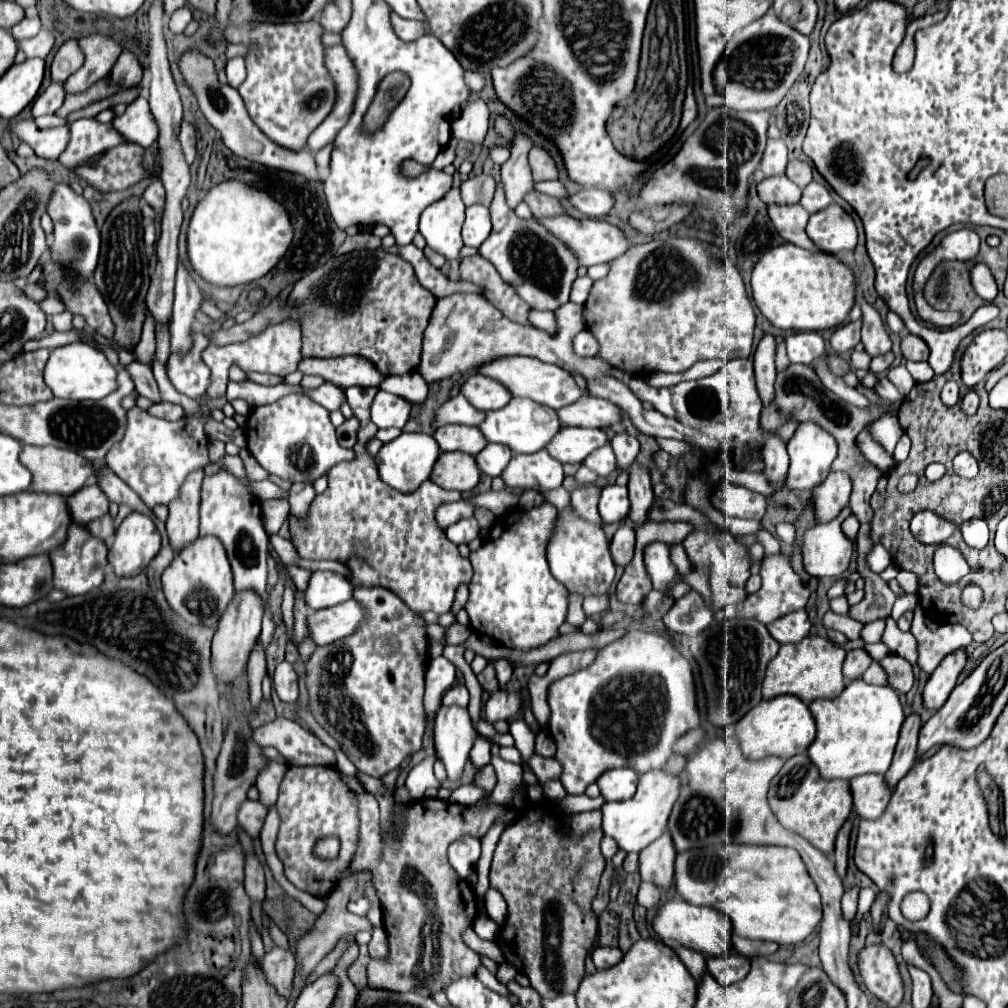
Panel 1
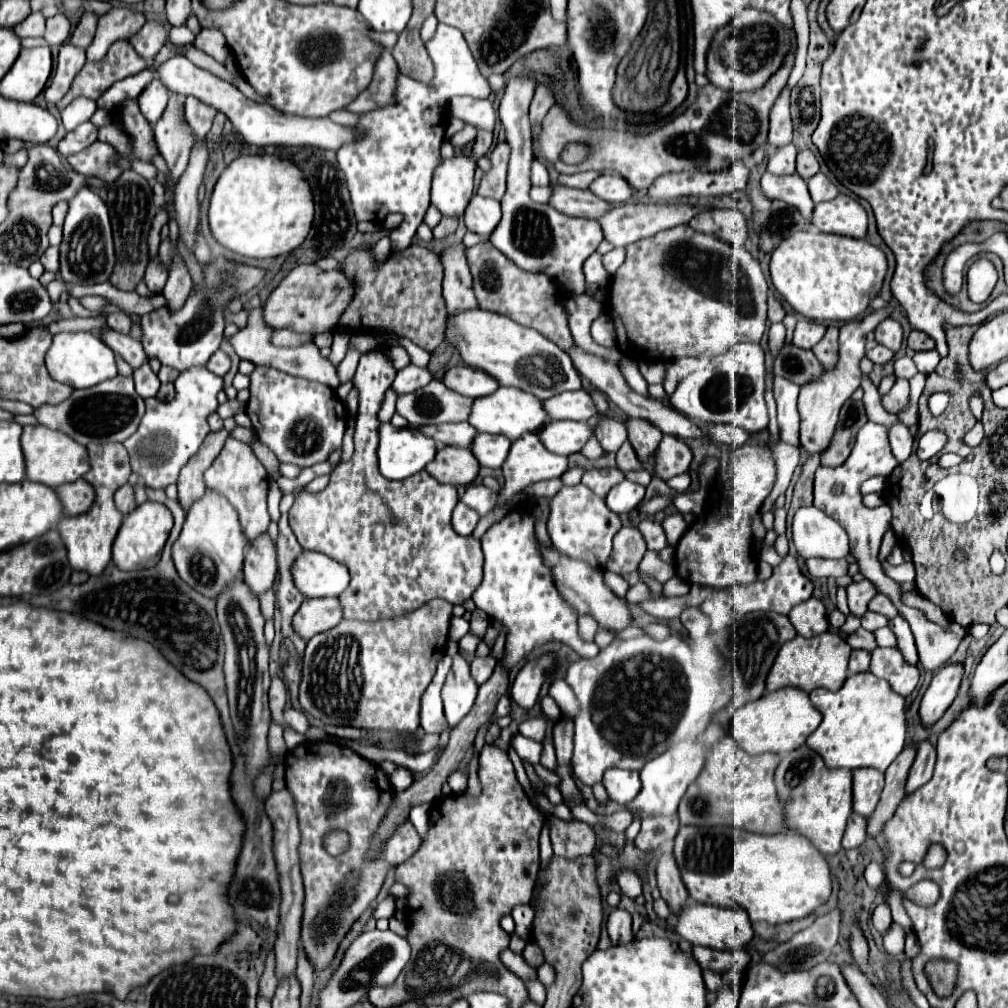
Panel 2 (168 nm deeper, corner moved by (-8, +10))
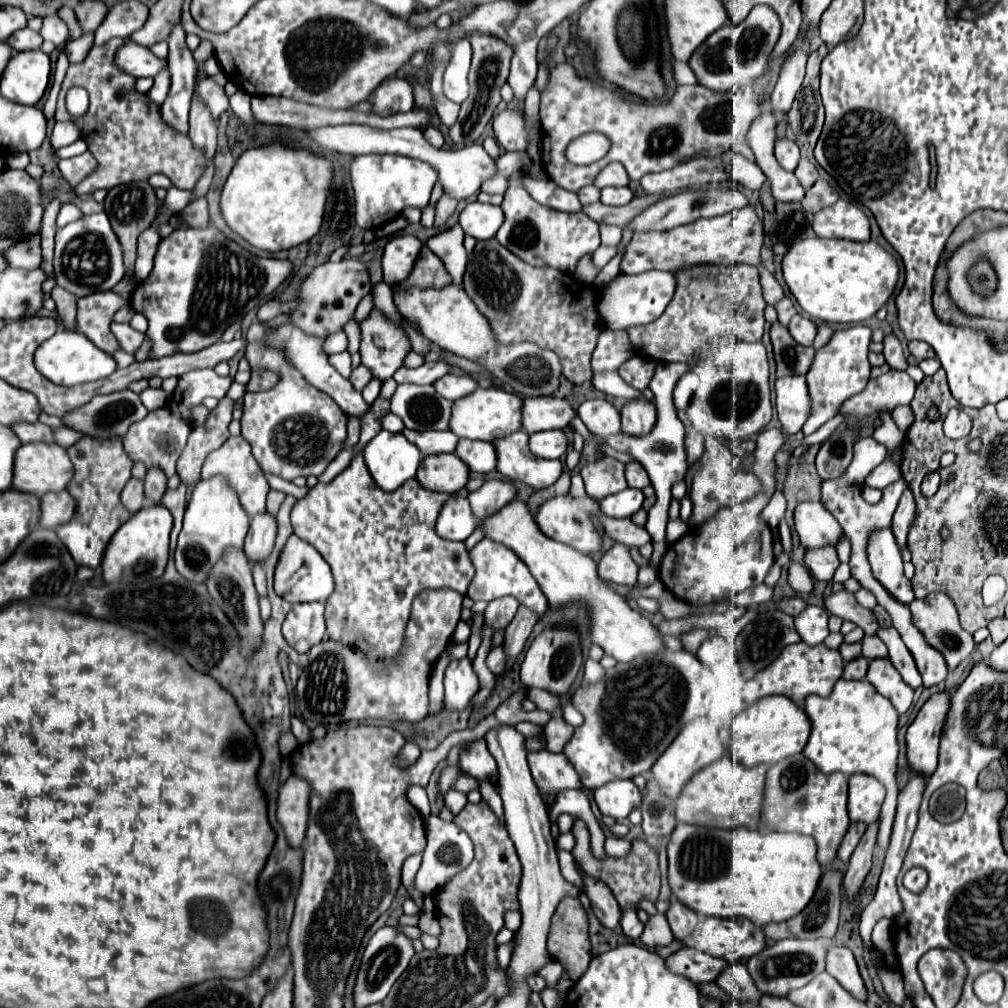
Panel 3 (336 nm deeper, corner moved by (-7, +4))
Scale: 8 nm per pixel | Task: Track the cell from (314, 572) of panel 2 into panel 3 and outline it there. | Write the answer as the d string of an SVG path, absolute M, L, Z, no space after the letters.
M295 534L285 542L277 566L275 566L275 594L279 594L283 600L287 600L289 604L297 604L297 602L325 602L333 588L333 574L329 570L329 564L323 560L323 556L305 540L297 538Z

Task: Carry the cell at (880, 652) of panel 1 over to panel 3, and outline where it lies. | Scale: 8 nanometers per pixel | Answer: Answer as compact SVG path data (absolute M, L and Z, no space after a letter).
M841 644L841 646L839 646L839 652L841 652L841 658L843 658L845 662L855 660L855 658L861 656L861 644Z

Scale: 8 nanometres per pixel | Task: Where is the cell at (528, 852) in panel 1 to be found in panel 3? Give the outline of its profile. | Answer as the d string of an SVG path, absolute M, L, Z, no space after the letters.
M565 898L553 916L547 940L549 954L565 962L569 978L577 982L589 966L591 944L587 914L577 898Z

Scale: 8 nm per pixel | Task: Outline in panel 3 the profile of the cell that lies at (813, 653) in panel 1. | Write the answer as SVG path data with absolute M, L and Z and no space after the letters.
M803 642L791 644L791 646L783 648L783 652L773 660L773 664L763 668L763 672L759 672L759 676L753 676L751 680L745 682L743 702L753 704L759 698L765 698L771 694L781 694L781 696L787 696L789 700L793 700L795 704L803 704L803 700L811 694L829 696L835 682L841 678L843 666L845 664L841 660L839 650L831 650L825 644L819 644L819 646L809 646Z

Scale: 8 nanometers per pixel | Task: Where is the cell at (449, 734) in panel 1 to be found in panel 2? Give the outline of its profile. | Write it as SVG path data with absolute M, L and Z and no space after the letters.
M456 654L452 670L442 688L444 714L446 714L450 728L456 728L462 722L462 718L472 710L476 692L478 692L478 684L472 682L470 666L460 654Z

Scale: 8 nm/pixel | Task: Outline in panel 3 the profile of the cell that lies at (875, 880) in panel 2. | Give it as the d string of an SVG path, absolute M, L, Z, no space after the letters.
M839 680L833 692L827 698L821 696L807 696L805 712L811 720L811 736L803 750L803 754L825 774L841 772L845 776L851 774L869 774L881 780L887 788L887 806L883 806L879 816L879 846L887 848L891 826L895 818L897 806L897 720L899 714L895 712L893 704L883 698L867 680Z

